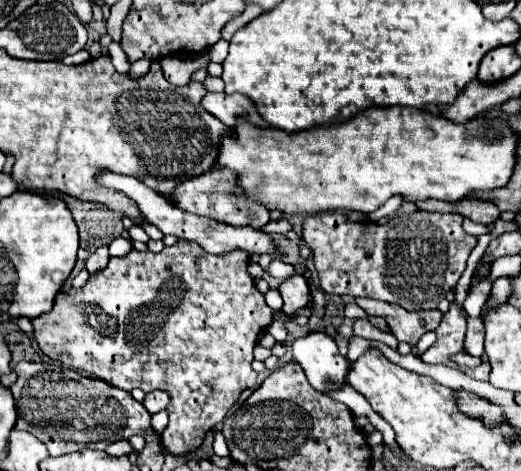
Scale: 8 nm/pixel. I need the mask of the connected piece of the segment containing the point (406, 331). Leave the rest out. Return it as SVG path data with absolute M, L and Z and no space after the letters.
M358 297L356 305L360 305L368 315L382 317L392 329L392 335L398 341L406 341L410 345L416 345L424 333L434 331L442 321L442 313L438 309L406 311L404 307L394 307L394 303L382 303L368 297Z

